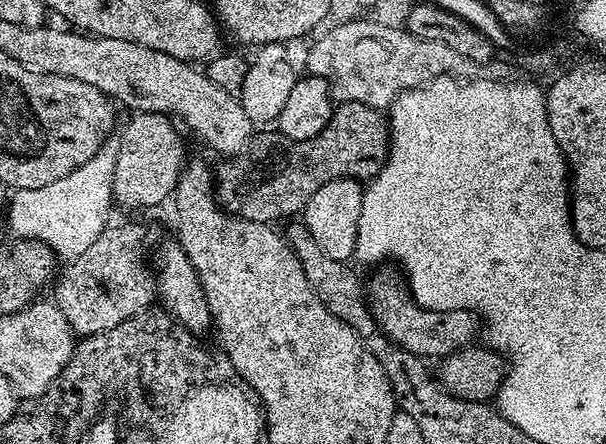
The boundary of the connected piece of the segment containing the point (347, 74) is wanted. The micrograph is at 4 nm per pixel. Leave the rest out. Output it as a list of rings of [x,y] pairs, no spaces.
[[[344,22],[324,34],[308,50],[308,74],[326,80],[337,103],[357,102],[383,111],[402,92],[440,78],[444,74],[465,80],[477,73],[477,63],[466,60],[454,48],[427,36],[416,38],[407,30],[384,22]]]

